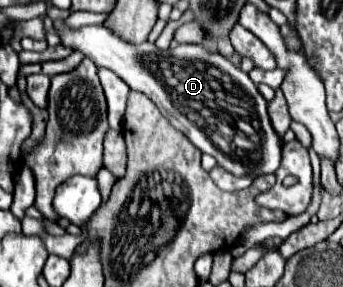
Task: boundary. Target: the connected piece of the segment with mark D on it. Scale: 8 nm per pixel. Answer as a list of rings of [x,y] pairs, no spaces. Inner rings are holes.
[[[62,18],[54,20],[54,28],[66,48],[82,52],[96,66],[114,70],[132,90],[146,94],[196,148],[214,156],[222,168],[238,176],[262,176],[278,170],[282,144],[270,126],[266,100],[250,76],[224,56],[206,54],[200,44],[178,44],[168,50],[158,50],[150,42],[130,44],[106,26],[70,28]],[[218,136],[226,140],[228,154],[220,150]]]

